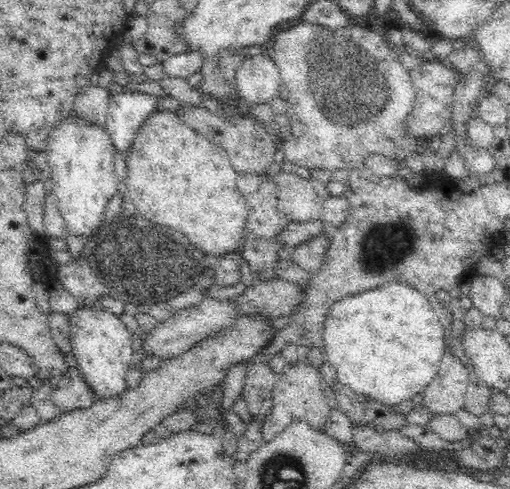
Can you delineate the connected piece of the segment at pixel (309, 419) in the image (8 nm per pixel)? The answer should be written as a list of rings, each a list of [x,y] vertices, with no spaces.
[[[307,359],[298,363],[287,364],[283,369],[283,373],[278,375],[278,381],[274,386],[273,406],[260,424],[262,442],[271,440],[277,436],[288,424],[296,420],[305,420],[314,429],[322,429],[322,426],[327,422],[330,414],[330,407],[325,403],[323,395],[323,380],[319,369]]]

